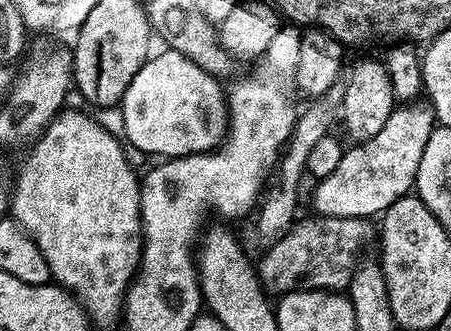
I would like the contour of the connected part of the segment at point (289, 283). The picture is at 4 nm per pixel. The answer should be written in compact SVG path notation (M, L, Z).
M311 215L308 221L296 220L287 232L266 246L263 258L258 258L259 279L264 289L271 295L292 293L298 289L325 289L343 291L350 286L351 276L355 274L355 266L361 260L359 252L371 233L372 222L361 217L321 217Z

